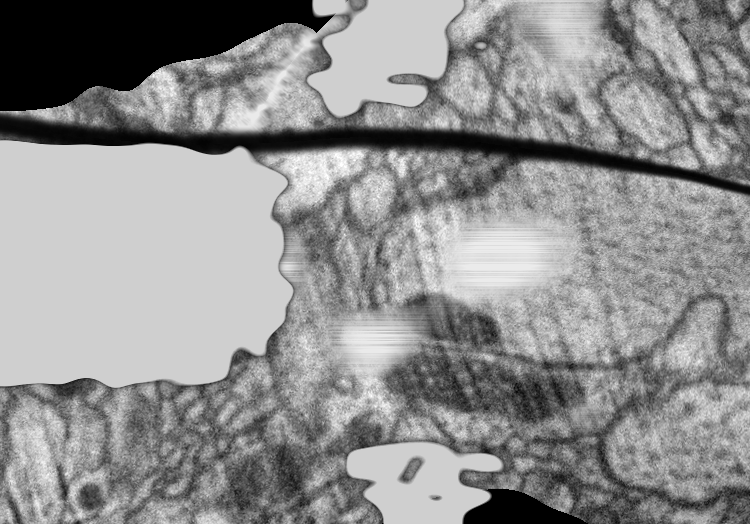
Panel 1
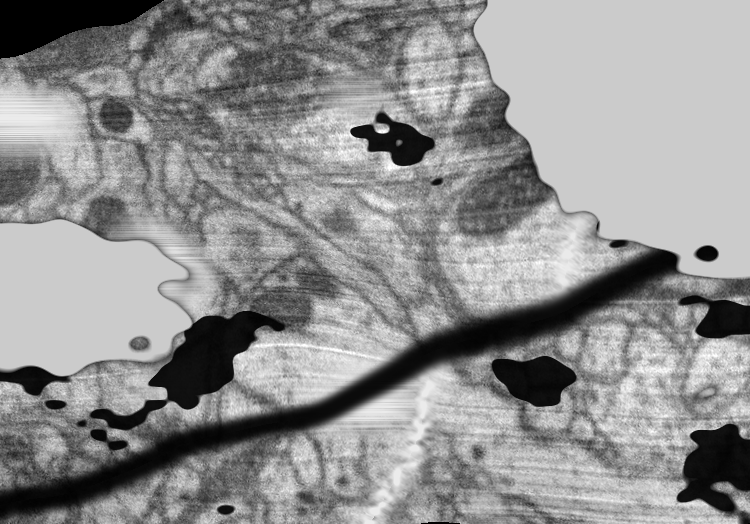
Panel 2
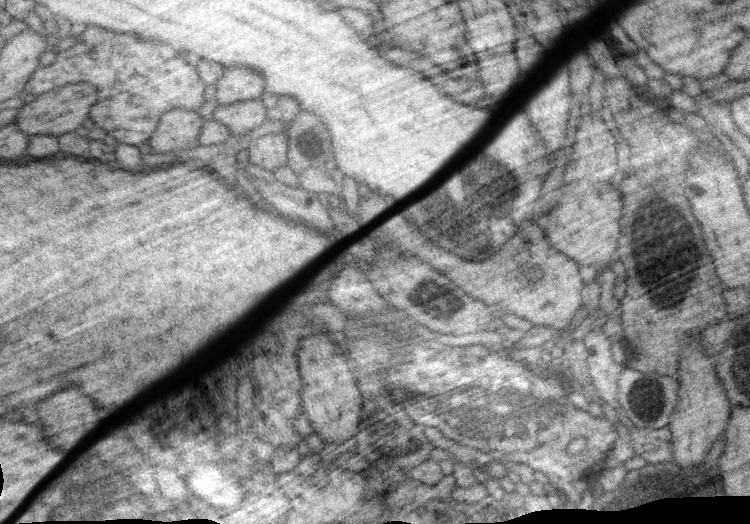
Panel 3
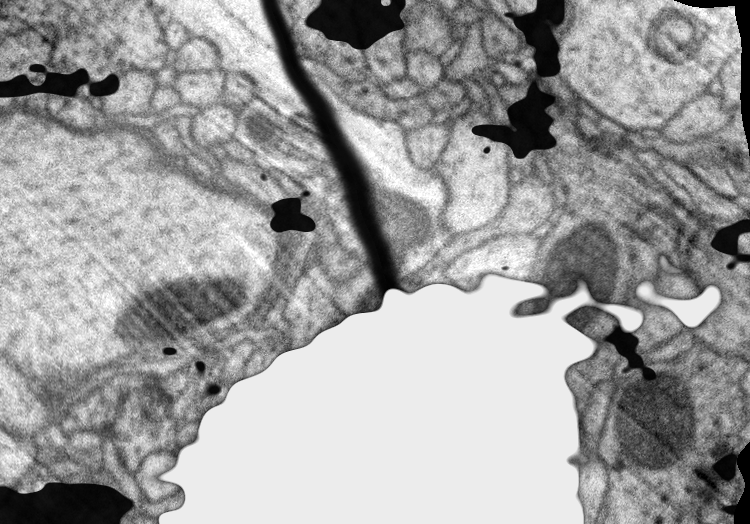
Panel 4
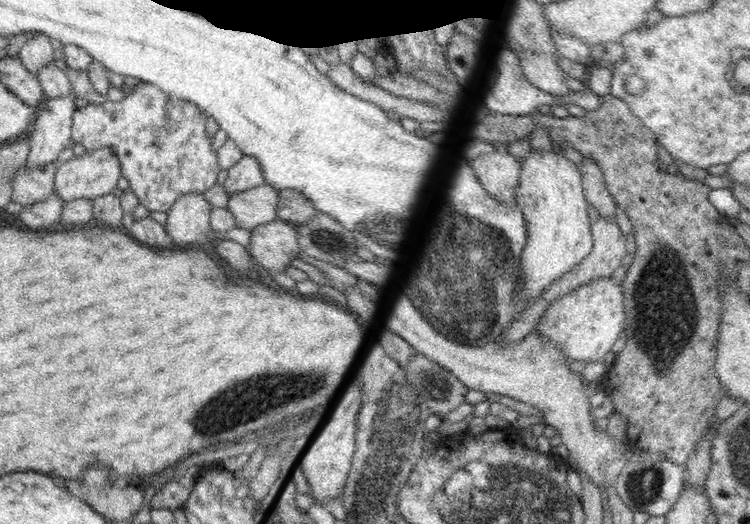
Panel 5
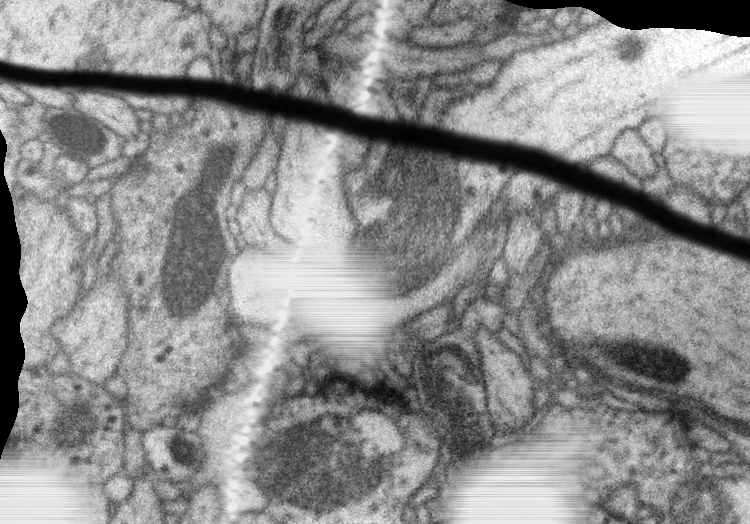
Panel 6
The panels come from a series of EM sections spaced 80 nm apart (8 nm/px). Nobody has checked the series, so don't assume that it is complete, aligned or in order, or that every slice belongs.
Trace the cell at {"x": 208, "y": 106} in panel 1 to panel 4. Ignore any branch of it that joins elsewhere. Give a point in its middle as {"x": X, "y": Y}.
{"x": 420, "y": 67}

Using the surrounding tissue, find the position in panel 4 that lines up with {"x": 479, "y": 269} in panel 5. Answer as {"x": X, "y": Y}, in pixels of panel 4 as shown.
{"x": 390, "y": 226}

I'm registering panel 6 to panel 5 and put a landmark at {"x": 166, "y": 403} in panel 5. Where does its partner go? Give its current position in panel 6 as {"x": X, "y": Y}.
{"x": 720, "y": 355}

